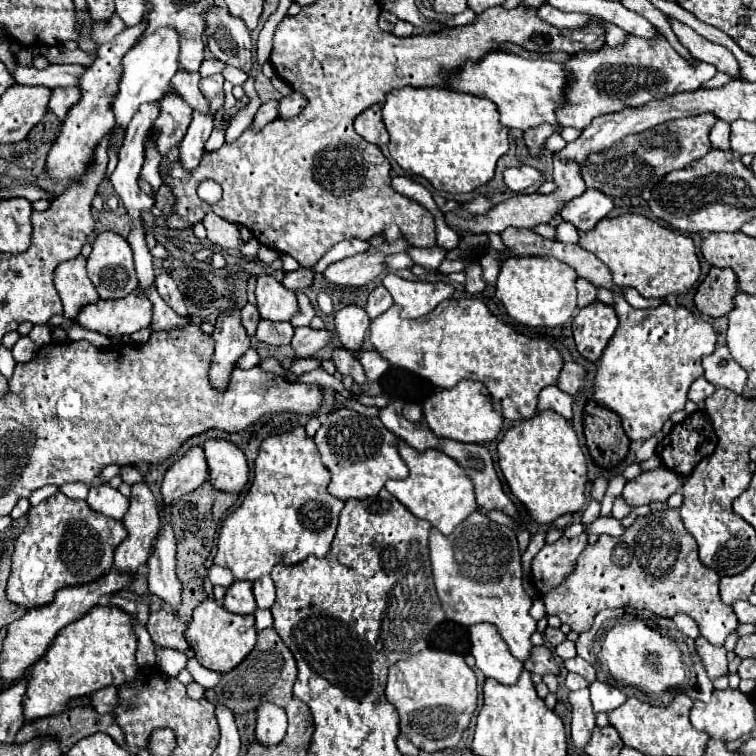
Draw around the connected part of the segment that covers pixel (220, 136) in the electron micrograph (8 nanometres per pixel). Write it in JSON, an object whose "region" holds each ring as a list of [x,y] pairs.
{"region":[[[226,122],[222,124],[222,128],[220,128],[220,130],[218,130],[218,128],[214,128],[212,136],[210,136],[210,138],[208,138],[208,142],[206,142],[206,150],[208,150],[208,152],[218,150],[218,148],[224,144],[224,130],[226,130]]]}

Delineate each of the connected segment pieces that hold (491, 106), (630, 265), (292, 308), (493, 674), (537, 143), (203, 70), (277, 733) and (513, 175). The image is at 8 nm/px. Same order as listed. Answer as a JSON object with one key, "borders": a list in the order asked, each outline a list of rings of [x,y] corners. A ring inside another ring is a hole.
{"borders":[[[[398,88],[388,92],[382,106],[382,120],[390,134],[390,156],[406,174],[416,174],[426,178],[436,190],[446,192],[472,192],[476,186],[492,180],[496,162],[508,150],[508,130],[498,122],[496,104],[470,96],[464,92],[454,92],[450,88]]],[[[640,214],[602,218],[590,232],[580,234],[580,246],[596,254],[610,268],[614,284],[636,288],[646,298],[686,294],[700,278],[700,262],[692,238],[668,230]]],[[[262,274],[256,284],[256,306],[264,320],[290,322],[298,314],[296,294],[286,290],[274,276]]],[[[472,624],[470,642],[476,666],[486,678],[494,678],[502,684],[516,684],[522,672],[522,662],[510,656],[506,642],[492,624]]],[[[540,124],[538,128],[530,128],[524,132],[524,142],[532,156],[536,156],[536,148],[540,148],[550,134],[554,134],[554,128],[550,128],[550,124]]],[[[212,58],[212,60],[204,60],[204,62],[202,62],[202,66],[200,66],[200,74],[202,74],[202,76],[220,74],[224,68],[226,68],[226,64],[224,64],[224,62],[220,62],[220,60]]],[[[262,704],[258,708],[258,724],[256,724],[256,740],[262,746],[276,746],[282,742],[286,734],[286,714],[282,708],[274,704]]],[[[518,166],[518,168],[508,168],[504,172],[504,182],[510,190],[522,192],[524,188],[536,184],[542,180],[542,172],[532,168],[532,166]]]]}

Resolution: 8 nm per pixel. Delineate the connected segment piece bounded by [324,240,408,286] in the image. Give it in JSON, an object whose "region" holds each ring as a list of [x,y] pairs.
{"region":[[[398,240],[394,244],[384,242],[380,248],[370,248],[364,254],[332,262],[324,270],[324,278],[340,286],[364,286],[372,282],[380,272],[384,272],[384,258],[388,254],[404,252],[406,248],[408,248],[406,240]]]}

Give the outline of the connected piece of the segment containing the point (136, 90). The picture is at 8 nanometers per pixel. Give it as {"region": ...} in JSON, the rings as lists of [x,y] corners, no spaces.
{"region":[[[158,28],[154,34],[146,36],[142,42],[132,46],[124,60],[122,60],[122,76],[118,82],[118,92],[114,94],[110,106],[116,116],[116,128],[110,132],[110,142],[108,142],[108,162],[105,177],[110,178],[114,168],[116,168],[116,146],[114,146],[114,134],[118,130],[126,130],[126,124],[130,124],[132,116],[138,112],[138,108],[146,102],[158,102],[162,96],[172,92],[172,78],[178,68],[178,34],[172,28]]]}

